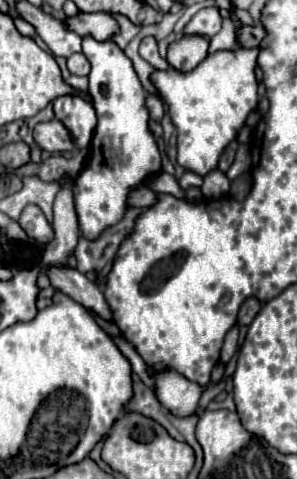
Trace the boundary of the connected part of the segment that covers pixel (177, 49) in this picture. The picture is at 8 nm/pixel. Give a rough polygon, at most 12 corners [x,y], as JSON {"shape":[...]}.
{"shape":[[180,36],[168,46],[166,60],[180,72],[208,56],[210,40]]}

